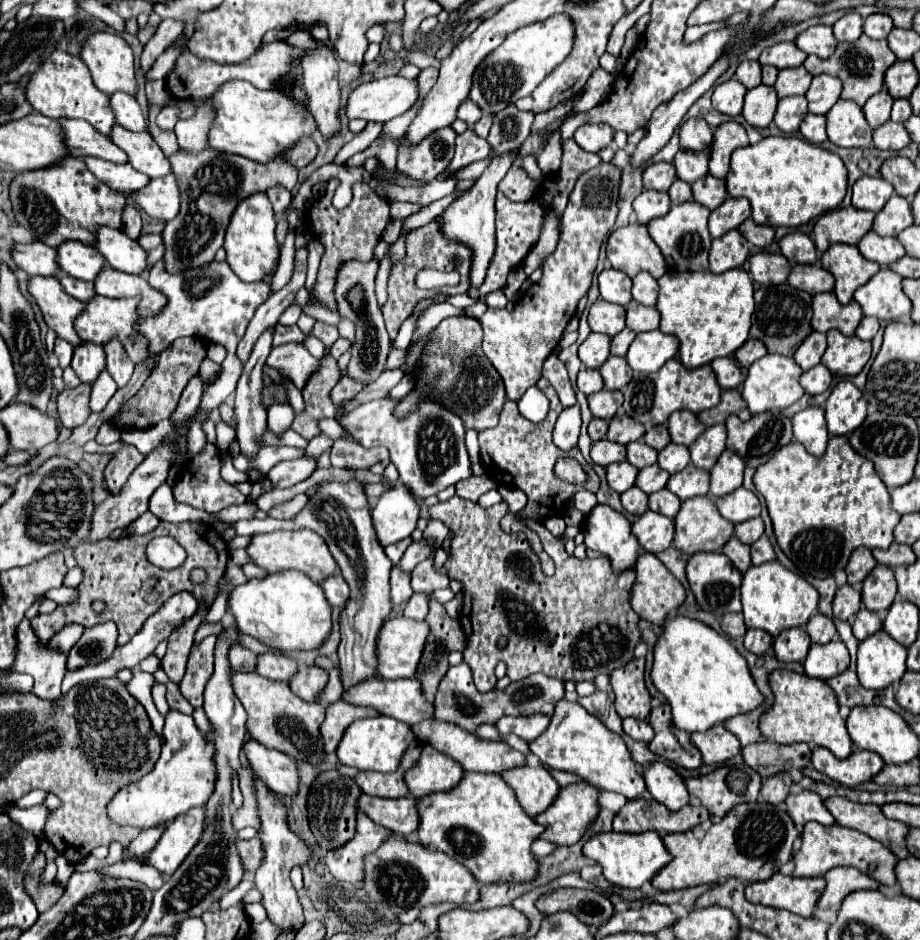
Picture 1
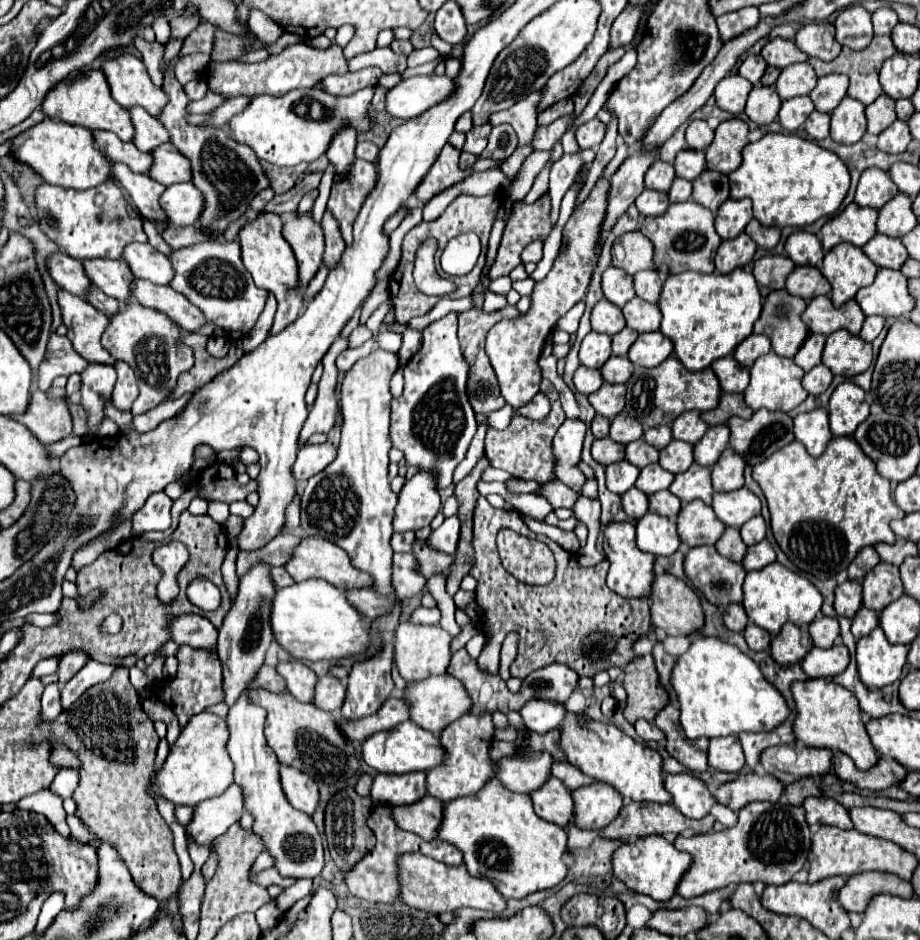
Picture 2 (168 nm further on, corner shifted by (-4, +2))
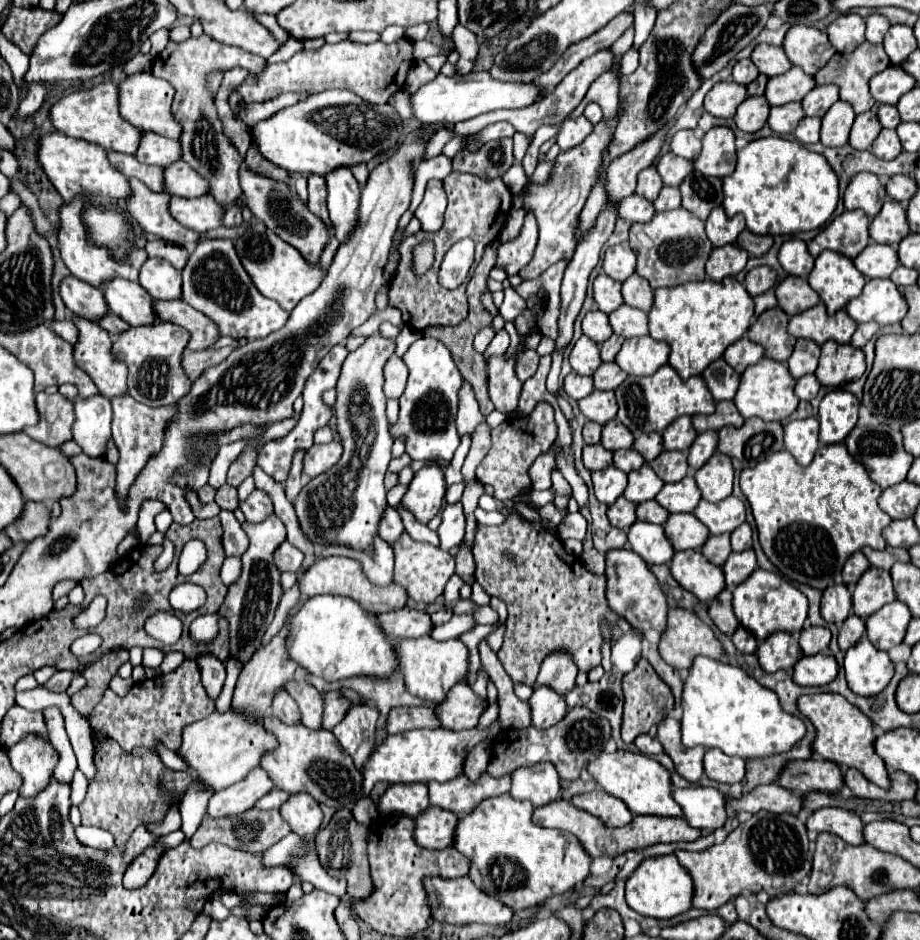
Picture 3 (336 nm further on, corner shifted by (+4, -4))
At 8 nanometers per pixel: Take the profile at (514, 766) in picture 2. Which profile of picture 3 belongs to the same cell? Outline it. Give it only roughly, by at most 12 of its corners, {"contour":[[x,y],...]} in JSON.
{"contour":[[550,762],[512,772],[510,796],[544,806],[560,798]]}

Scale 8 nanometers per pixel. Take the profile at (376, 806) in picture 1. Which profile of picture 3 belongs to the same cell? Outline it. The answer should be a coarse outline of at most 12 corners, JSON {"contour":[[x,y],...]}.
{"contour":[[438,806],[414,818],[414,842],[452,844],[458,816]]}

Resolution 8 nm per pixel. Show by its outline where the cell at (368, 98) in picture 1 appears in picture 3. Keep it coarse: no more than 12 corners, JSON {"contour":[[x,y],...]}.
{"contour":[[442,76],[410,96],[418,122],[456,124],[534,102],[534,84]]}

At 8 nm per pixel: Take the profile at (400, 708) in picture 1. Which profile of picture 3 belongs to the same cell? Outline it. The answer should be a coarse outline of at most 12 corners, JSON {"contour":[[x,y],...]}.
{"contour":[[458,682],[434,708],[444,730],[476,726],[486,704]]}

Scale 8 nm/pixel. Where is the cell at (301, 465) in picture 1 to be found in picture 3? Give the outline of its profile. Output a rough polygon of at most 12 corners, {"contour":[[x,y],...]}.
{"contour":[[340,442],[314,444],[302,474],[314,478],[342,456]]}

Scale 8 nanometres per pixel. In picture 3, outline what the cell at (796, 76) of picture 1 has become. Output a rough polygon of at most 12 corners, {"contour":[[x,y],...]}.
{"contour":[[798,66],[768,80],[770,106],[800,102],[814,86]]}

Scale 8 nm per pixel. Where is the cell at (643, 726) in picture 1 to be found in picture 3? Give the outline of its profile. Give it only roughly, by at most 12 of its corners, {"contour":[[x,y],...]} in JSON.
{"contour":[[654,732],[634,740],[642,754],[664,752]]}

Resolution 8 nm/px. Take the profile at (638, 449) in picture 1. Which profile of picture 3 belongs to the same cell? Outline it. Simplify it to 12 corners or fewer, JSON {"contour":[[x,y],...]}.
{"contour":[[634,448],[616,450],[614,466],[628,474],[644,466]]}

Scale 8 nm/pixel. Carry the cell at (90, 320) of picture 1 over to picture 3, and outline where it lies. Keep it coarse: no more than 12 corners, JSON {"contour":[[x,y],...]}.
{"contour":[[172,322],[132,326],[112,354],[128,394],[150,408],[176,404],[188,332]]}

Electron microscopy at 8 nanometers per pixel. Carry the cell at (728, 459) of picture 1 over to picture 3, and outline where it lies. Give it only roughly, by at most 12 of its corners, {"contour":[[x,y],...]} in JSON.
{"contour":[[716,452],[698,472],[704,500],[732,494],[734,468]]}

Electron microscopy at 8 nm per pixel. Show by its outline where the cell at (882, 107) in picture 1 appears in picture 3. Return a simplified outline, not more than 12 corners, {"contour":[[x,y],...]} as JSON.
{"contour":[[874,110],[858,114],[850,146],[868,150],[882,124]]}

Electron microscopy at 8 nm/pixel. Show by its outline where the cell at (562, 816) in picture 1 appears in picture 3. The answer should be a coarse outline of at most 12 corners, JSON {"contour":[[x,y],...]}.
{"contour":[[604,790],[574,796],[572,804],[610,828],[632,820],[628,806]]}

